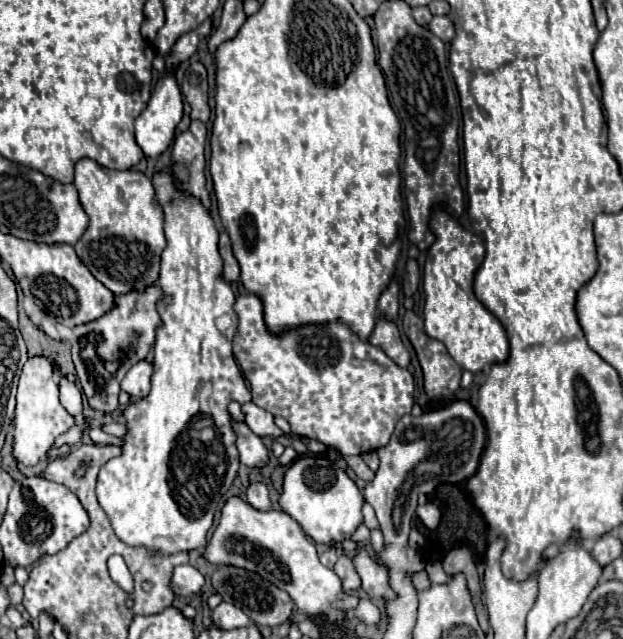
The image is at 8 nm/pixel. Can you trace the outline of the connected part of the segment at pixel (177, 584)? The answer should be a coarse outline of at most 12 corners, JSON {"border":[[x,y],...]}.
{"border":[[191,564],[173,570],[177,596],[191,596],[205,584]]}

